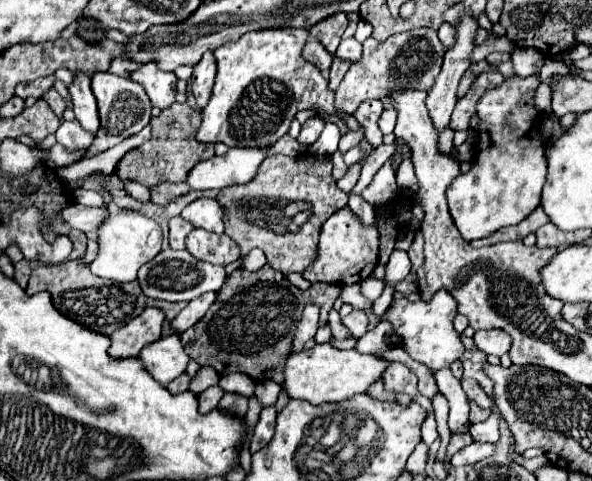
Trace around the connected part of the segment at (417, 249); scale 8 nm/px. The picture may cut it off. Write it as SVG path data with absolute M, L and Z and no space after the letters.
M416 232L416 238L414 238L414 242L412 242L410 250L408 250L408 256L412 260L412 270L416 272L424 262L424 238L422 238L420 232Z

